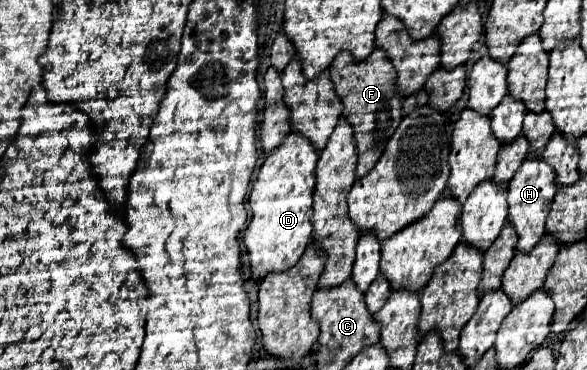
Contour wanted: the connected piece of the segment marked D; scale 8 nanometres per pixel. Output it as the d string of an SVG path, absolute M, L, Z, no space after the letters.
M290 132L282 146L268 154L250 192L252 222L244 232L244 244L252 266L252 278L264 278L268 272L284 272L292 268L312 240L312 198L314 198L314 166L318 150L302 134Z

